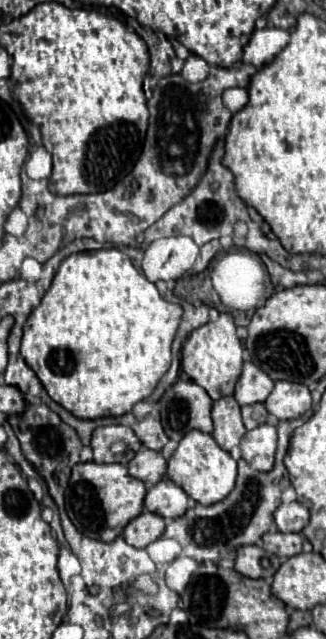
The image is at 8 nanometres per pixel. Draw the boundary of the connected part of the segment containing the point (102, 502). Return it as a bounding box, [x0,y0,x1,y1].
[65,462,145,542]

